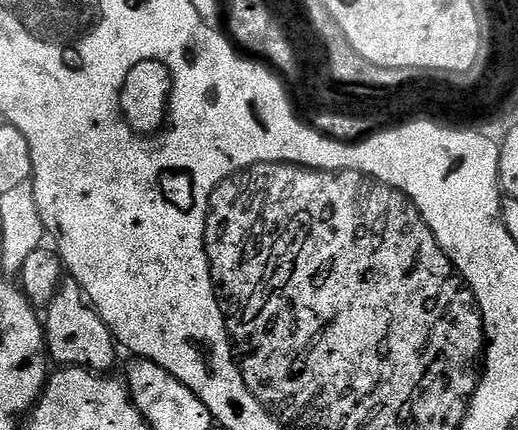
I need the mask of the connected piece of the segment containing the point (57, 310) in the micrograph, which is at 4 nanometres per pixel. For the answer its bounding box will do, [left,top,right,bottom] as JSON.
[42,280,118,372]

